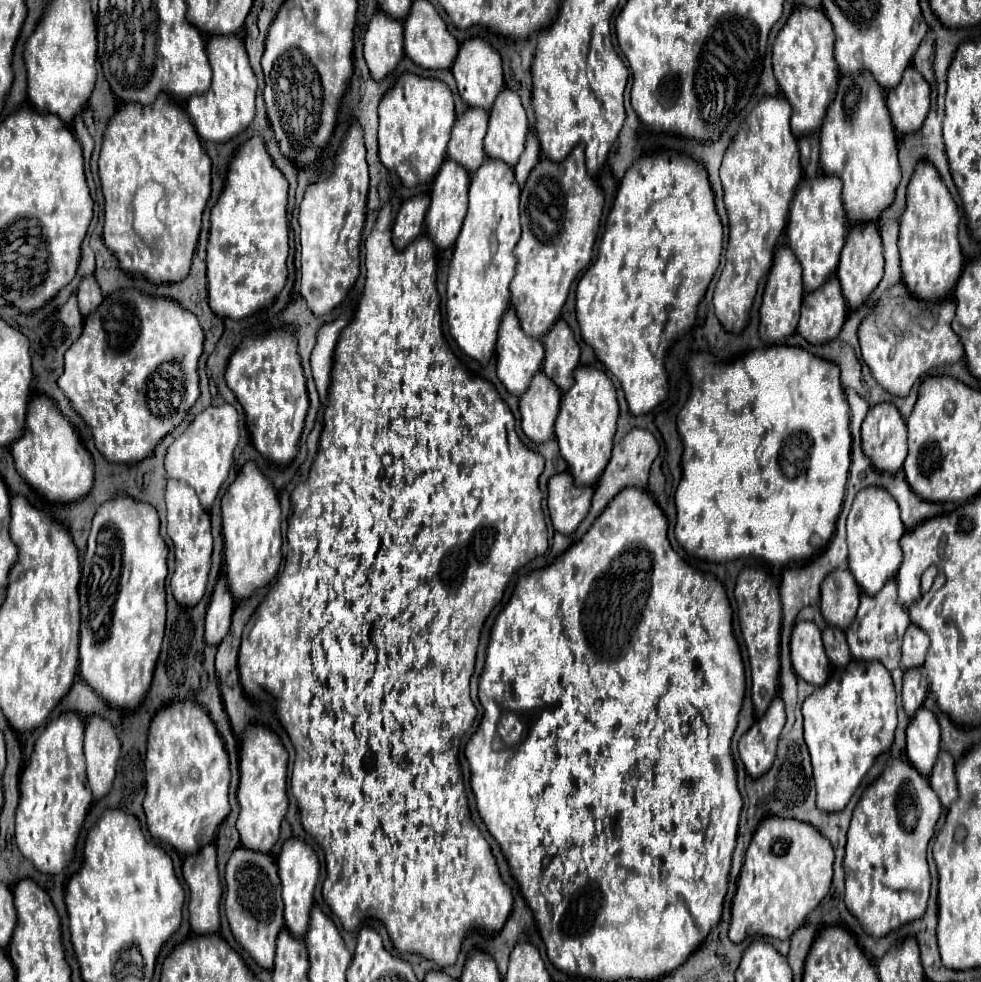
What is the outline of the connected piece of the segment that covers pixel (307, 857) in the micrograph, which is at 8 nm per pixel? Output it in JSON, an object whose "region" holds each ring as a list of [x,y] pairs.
{"region":[[[290,837],[284,841],[278,855],[278,875],[282,881],[282,901],[284,901],[284,923],[286,929],[304,939],[308,931],[308,915],[314,903],[314,887],[318,881],[318,857],[310,845],[306,845],[298,837]]]}

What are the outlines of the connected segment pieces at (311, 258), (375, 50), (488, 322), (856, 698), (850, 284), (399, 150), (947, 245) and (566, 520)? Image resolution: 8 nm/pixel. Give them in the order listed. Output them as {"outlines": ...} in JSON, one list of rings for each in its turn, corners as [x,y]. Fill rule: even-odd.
{"outlines":[[[[352,119],[336,157],[334,169],[326,183],[312,183],[300,203],[300,293],[314,315],[330,313],[358,279],[360,269],[360,235],[364,229],[368,195],[368,165],[364,151],[364,133],[356,119]]],[[[382,11],[370,19],[364,35],[364,59],[374,79],[386,77],[398,65],[404,55],[402,39],[402,21],[394,21]]],[[[486,159],[472,173],[468,213],[454,243],[448,271],[448,327],[458,347],[472,359],[486,363],[494,353],[498,325],[508,309],[508,285],[514,277],[514,247],[520,239],[520,187],[510,165]]],[[[852,659],[850,665],[846,665],[846,669],[836,669],[834,673],[832,673],[832,677],[828,679],[828,683],[826,683],[824,687],[816,689],[816,691],[804,701],[804,705],[802,705],[802,715],[804,715],[804,741],[806,741],[806,747],[808,747],[810,757],[812,757],[812,771],[814,771],[814,783],[816,783],[816,803],[818,803],[818,809],[828,811],[828,813],[832,813],[832,811],[842,811],[842,809],[848,805],[852,793],[854,793],[856,787],[860,785],[860,781],[862,781],[862,777],[866,775],[866,771],[872,767],[874,759],[876,759],[882,751],[888,751],[888,749],[890,749],[890,745],[892,745],[892,741],[894,741],[894,729],[896,729],[896,723],[898,723],[898,719],[896,719],[896,695],[894,695],[892,677],[890,677],[890,673],[884,669],[882,663],[878,663],[878,661],[864,663],[864,661],[854,661],[854,659]]],[[[850,231],[846,245],[842,249],[842,257],[840,257],[840,265],[838,265],[838,279],[842,285],[842,293],[848,301],[848,305],[852,309],[860,307],[870,293],[878,287],[880,279],[882,279],[882,271],[884,271],[884,259],[882,259],[882,239],[878,231],[872,231],[868,237],[862,237],[860,231]]],[[[404,73],[384,93],[378,115],[378,145],[382,165],[390,173],[398,175],[404,187],[414,187],[436,177],[442,161],[446,159],[448,137],[456,119],[454,101],[448,85],[438,79]]],[[[918,163],[906,191],[906,209],[900,217],[900,261],[902,279],[916,297],[942,299],[954,291],[962,271],[962,249],[958,243],[958,209],[934,165]]],[[[558,473],[550,477],[548,511],[550,511],[552,527],[562,535],[574,533],[590,509],[592,495],[594,489],[586,485],[576,485],[570,473]]]]}

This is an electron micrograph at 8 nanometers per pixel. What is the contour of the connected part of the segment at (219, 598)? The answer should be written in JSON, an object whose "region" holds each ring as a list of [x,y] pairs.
{"region":[[[220,573],[216,581],[212,601],[206,611],[206,643],[218,645],[230,629],[230,619],[234,613],[234,597],[230,597],[230,589],[226,589],[226,573]]]}

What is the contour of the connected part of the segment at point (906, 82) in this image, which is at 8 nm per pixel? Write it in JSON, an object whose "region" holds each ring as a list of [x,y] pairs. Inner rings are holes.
{"region":[[[908,67],[902,81],[888,91],[886,105],[900,135],[916,133],[930,109],[930,87],[914,67]]]}

